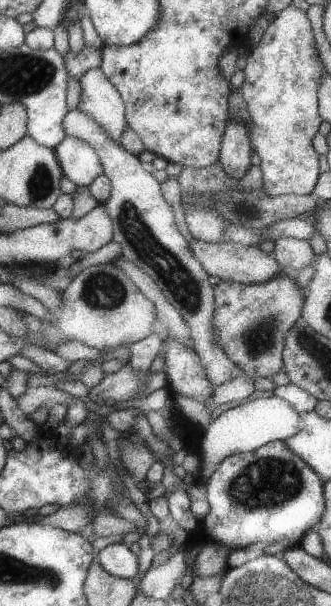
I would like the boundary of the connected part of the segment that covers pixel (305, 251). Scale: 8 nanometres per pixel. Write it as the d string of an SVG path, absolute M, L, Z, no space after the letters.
M285 237L275 242L273 256L281 267L301 270L314 263L315 252L307 239Z

